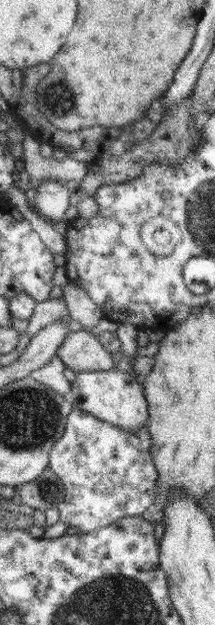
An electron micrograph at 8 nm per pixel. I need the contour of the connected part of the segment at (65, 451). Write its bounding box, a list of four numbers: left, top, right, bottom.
[48,408,158,534]

